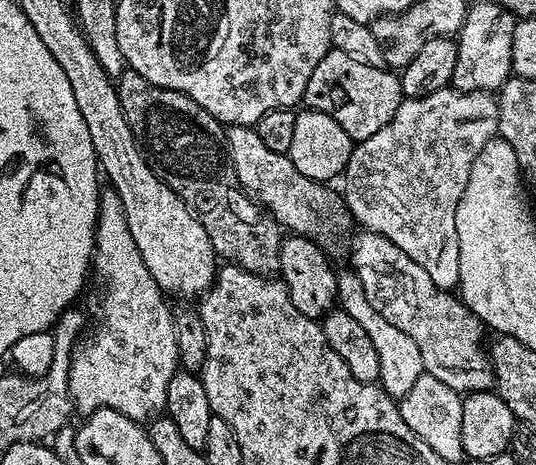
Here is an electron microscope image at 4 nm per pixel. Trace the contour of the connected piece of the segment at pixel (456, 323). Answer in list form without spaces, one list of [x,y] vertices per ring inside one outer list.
[[[366,229],[358,233],[360,235],[351,243],[350,266],[361,281],[361,289],[365,289],[365,297],[369,297],[369,305],[373,305],[373,309],[377,309],[377,313],[381,313],[389,325],[397,325],[397,329],[401,329],[401,333],[407,334],[417,344],[417,349],[421,349],[424,372],[437,377],[437,381],[445,381],[449,389],[460,393],[492,390],[495,370],[491,368],[485,339],[483,343],[485,328],[482,321],[468,309],[458,294],[433,285],[433,277],[429,277],[429,273],[425,273],[425,269],[421,269],[421,265],[417,265],[409,253],[401,253],[401,249],[397,249],[389,237]]]

